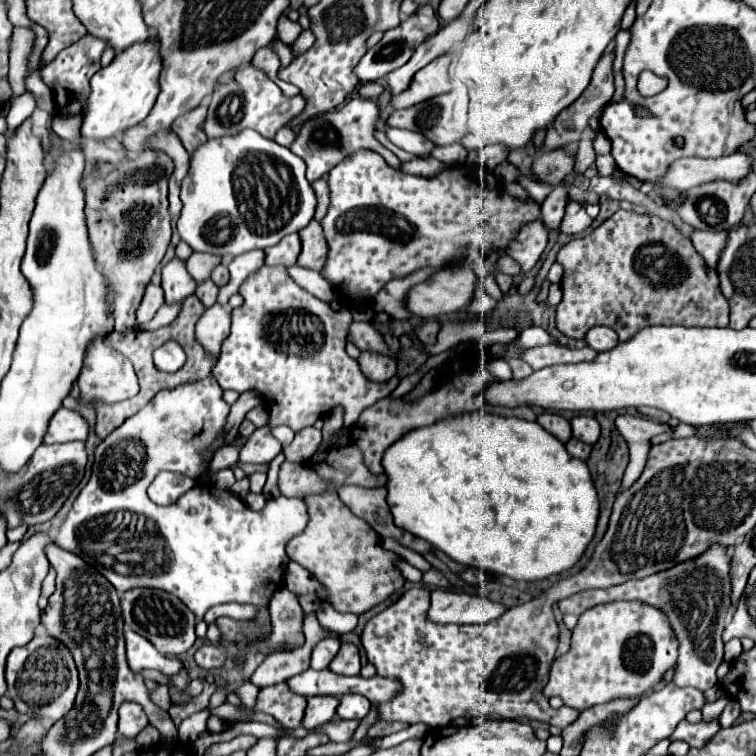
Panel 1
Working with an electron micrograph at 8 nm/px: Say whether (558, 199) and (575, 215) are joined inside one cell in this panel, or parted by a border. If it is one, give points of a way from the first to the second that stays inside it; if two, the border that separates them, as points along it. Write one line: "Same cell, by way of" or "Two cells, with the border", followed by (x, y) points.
Two cells, with the border (559, 230), (561, 220), (564, 218), (565, 210), (570, 200)

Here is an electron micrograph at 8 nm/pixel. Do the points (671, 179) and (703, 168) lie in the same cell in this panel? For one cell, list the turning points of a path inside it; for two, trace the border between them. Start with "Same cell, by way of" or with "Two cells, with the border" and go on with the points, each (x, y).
Same cell, by way of (687, 180)

